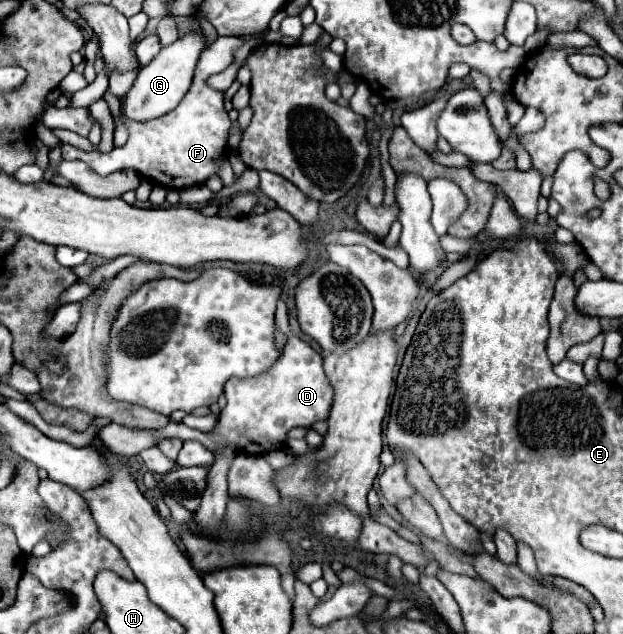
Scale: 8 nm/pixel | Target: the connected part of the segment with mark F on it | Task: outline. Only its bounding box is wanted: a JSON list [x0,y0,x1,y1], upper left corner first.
[62,37,244,189]

